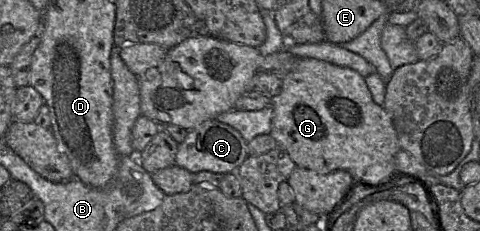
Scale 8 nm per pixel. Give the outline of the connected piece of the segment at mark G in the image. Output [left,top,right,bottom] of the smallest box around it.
[271,58,401,186]

